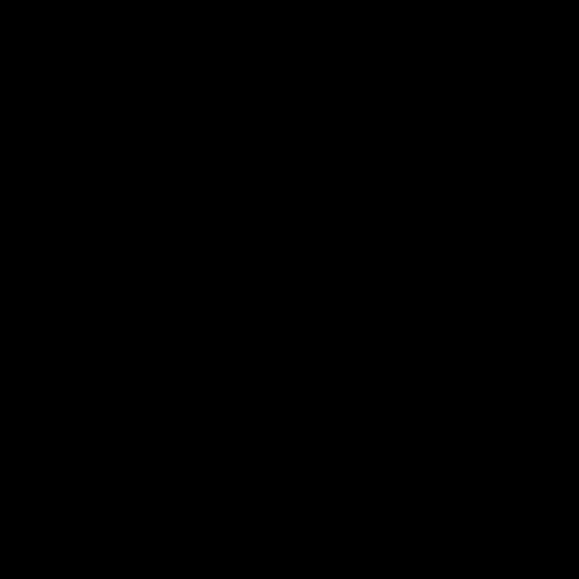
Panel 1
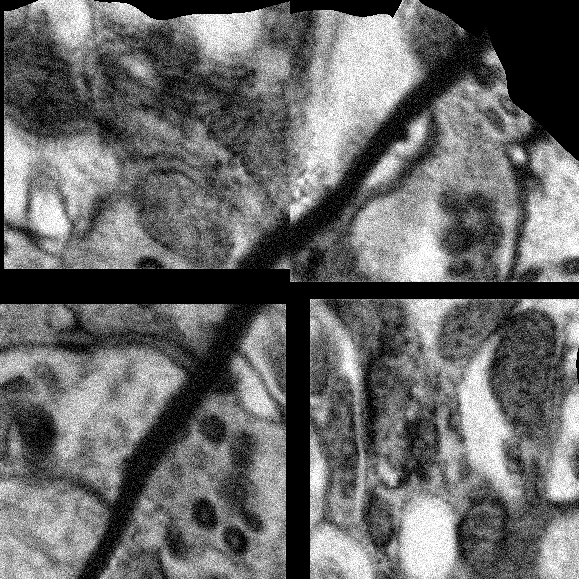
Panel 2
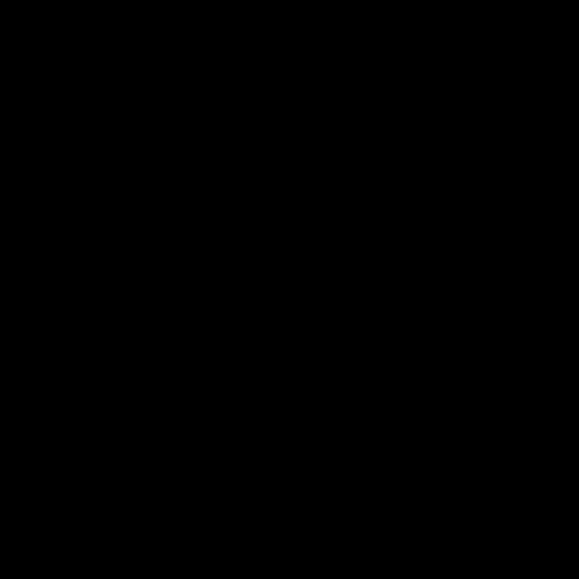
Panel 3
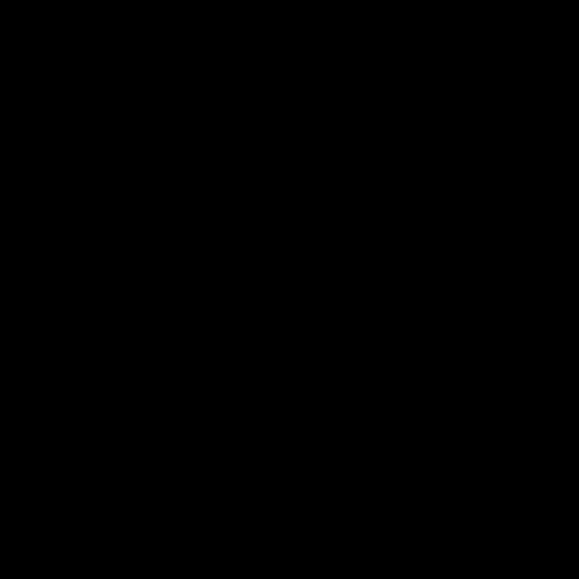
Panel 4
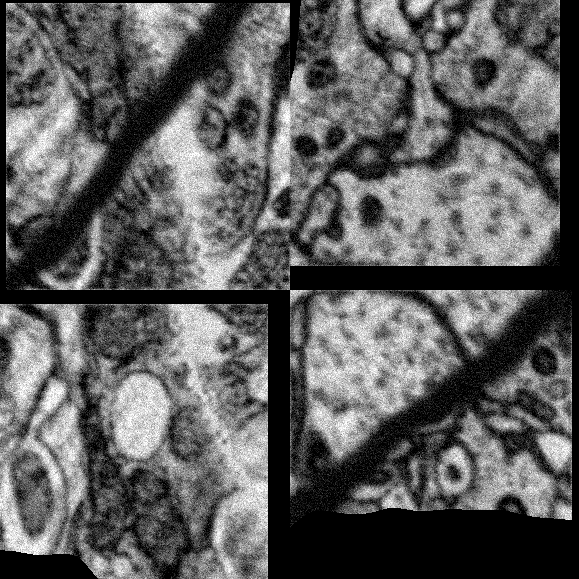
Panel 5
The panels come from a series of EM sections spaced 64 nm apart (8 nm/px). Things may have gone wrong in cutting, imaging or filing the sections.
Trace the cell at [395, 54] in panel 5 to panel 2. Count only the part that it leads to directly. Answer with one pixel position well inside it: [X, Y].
[52, 246]

